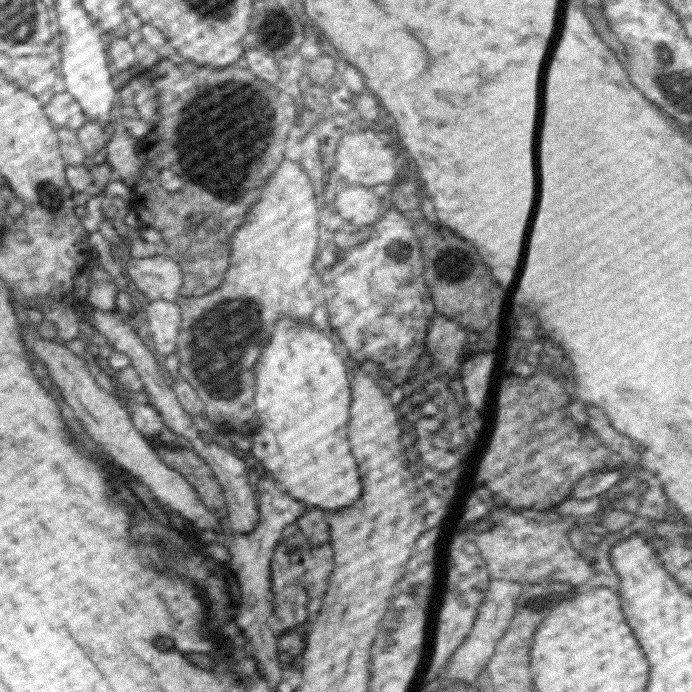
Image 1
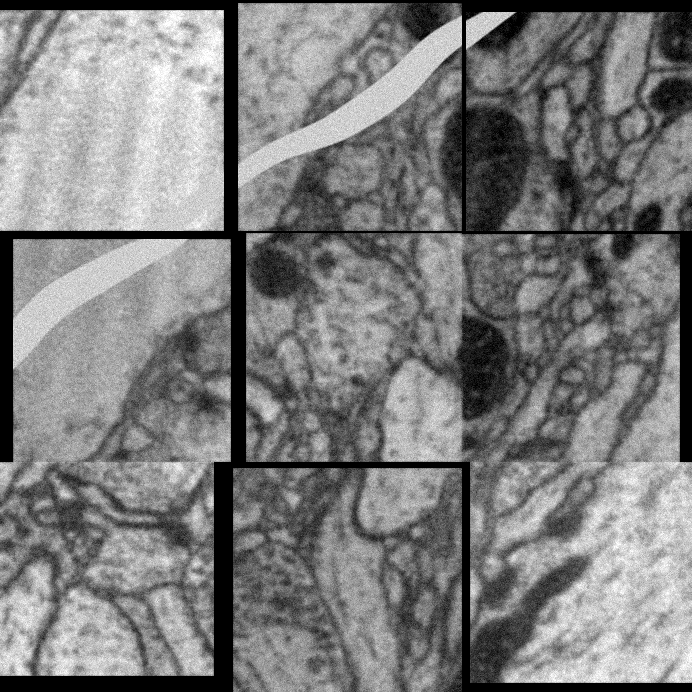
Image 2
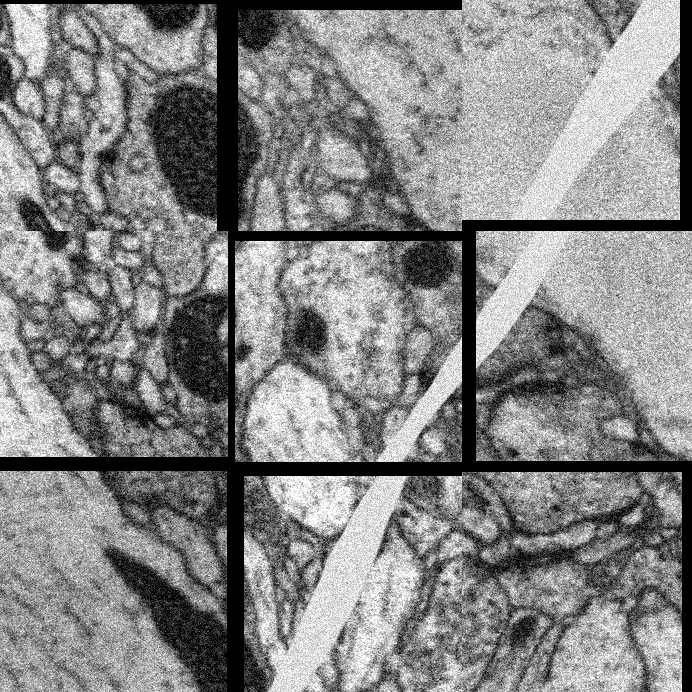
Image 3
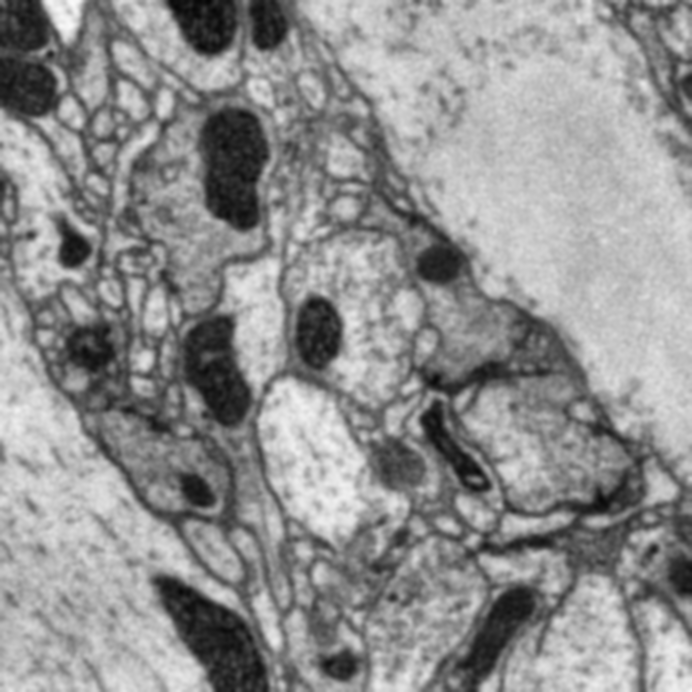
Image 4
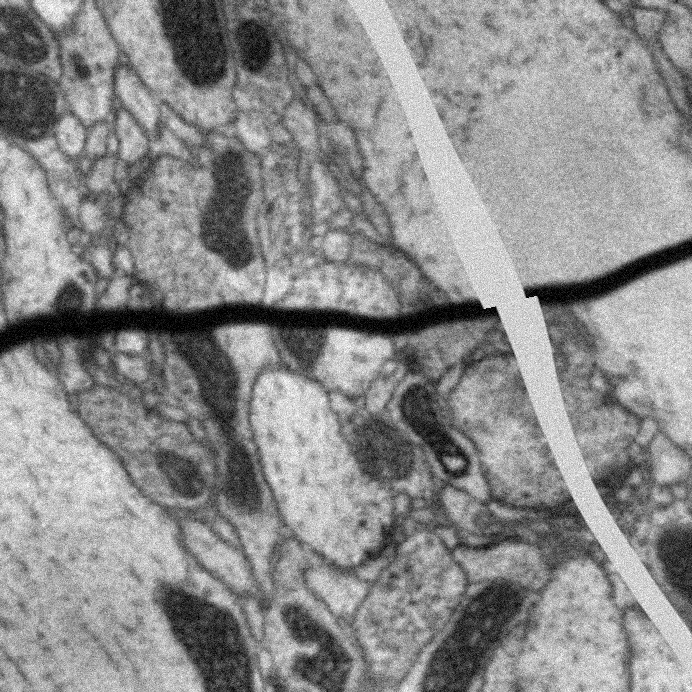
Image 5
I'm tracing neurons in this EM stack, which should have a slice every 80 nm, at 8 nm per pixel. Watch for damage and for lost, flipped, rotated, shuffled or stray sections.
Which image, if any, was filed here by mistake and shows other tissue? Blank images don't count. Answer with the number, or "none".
none

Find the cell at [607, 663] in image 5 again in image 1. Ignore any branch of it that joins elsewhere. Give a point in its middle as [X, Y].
[588, 668]

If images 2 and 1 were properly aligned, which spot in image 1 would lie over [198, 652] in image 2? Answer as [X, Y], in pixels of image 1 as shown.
[465, 651]

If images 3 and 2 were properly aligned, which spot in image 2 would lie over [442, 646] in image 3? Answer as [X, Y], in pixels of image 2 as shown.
[301, 632]

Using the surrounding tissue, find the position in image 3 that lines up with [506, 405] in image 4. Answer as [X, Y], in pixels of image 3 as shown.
[540, 416]

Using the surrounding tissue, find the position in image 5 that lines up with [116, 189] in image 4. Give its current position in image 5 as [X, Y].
[108, 222]

